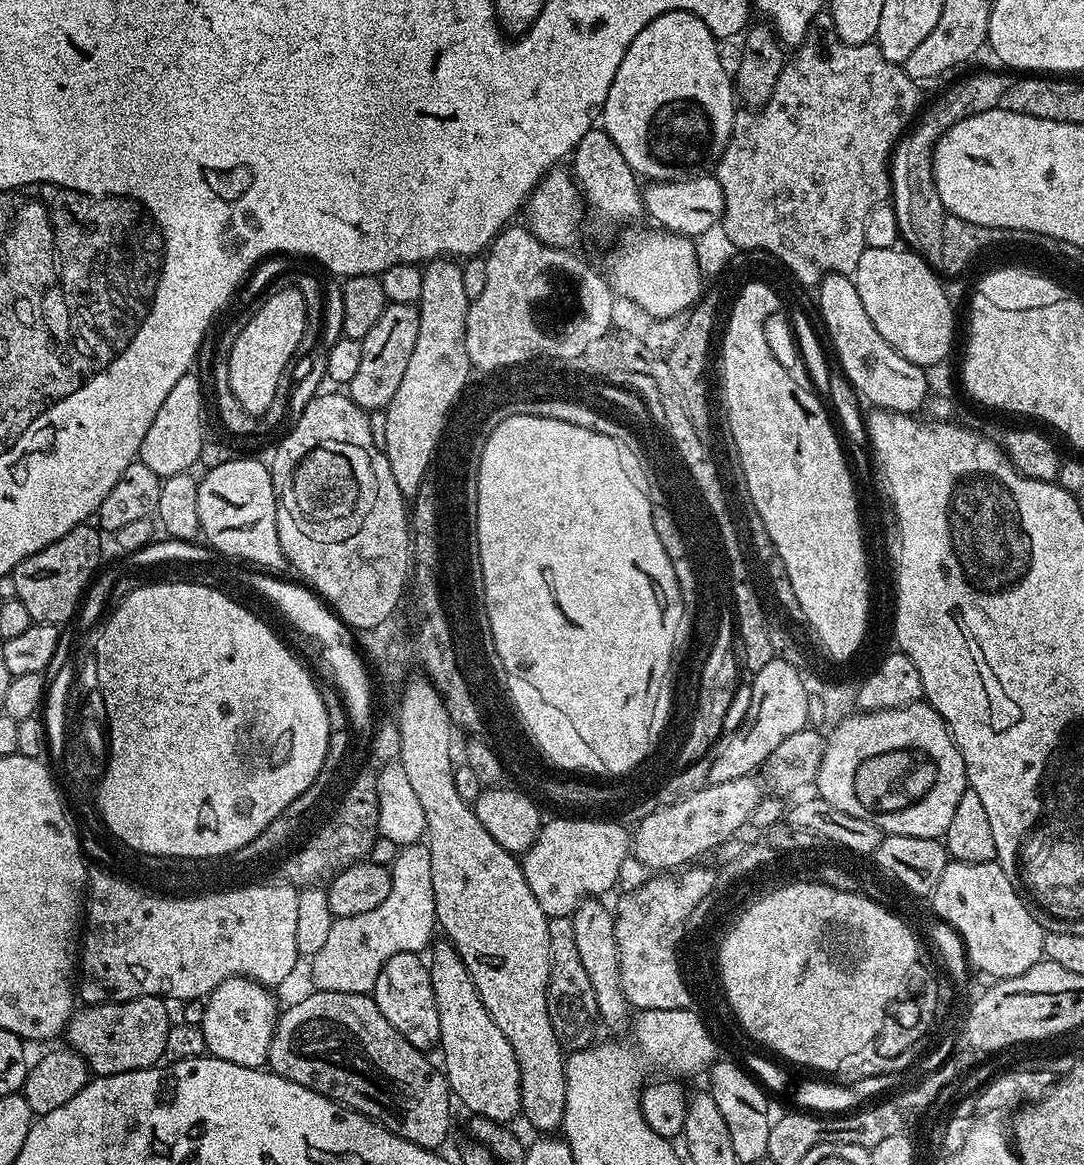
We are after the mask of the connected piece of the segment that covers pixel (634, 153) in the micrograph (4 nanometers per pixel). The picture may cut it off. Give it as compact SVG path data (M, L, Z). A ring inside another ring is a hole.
M667 12L662 14L658 18L654 18L654 22L650 22L643 28L638 34L638 38L634 38L634 42L630 42L630 46L626 50L626 58L622 58L622 66L618 66L618 74L614 74L610 94L606 94L606 102L602 109L602 127L605 132L610 134L610 138L614 138L614 146L618 146L618 150L622 150L622 158L626 158L626 162L631 166L637 177L648 182L654 180L691 180L694 176L715 169L716 164L722 158L722 154L730 142L730 134L736 121L738 97L734 91L734 80L730 75L729 65L727 68L720 61L719 47L721 48L721 45L716 36L710 34L706 22L702 22L702 18L698 18L693 12Z

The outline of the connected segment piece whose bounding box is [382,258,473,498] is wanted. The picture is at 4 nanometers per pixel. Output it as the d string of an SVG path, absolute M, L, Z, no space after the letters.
M437 258L427 261L423 269L422 298L418 305L418 342L414 342L410 363L402 373L402 383L398 385L398 390L394 390L394 398L390 398L388 407L383 409L386 416L386 442L382 451L390 462L390 470L394 470L394 482L405 498L418 496L419 487L437 459L436 447L440 444L448 411L459 398L460 391L467 386L468 372L473 371L470 354L466 354L466 314L470 301L466 285L462 283L462 267L455 259Z

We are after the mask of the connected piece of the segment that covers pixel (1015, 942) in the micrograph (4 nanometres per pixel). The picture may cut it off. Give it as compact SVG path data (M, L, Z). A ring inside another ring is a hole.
M952 860L946 870L942 870L942 878L930 897L930 903L936 907L935 915L954 928L961 937L967 961L975 970L985 971L993 976L1017 976L1030 970L1030 966L1037 964L1044 955L1045 931L1030 914L1030 910L1026 910L1022 898L1018 898L1014 886L1010 886L1007 871L999 863L967 864L961 860Z

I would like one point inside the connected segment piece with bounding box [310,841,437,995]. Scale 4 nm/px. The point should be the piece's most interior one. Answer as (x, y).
(358, 946)

